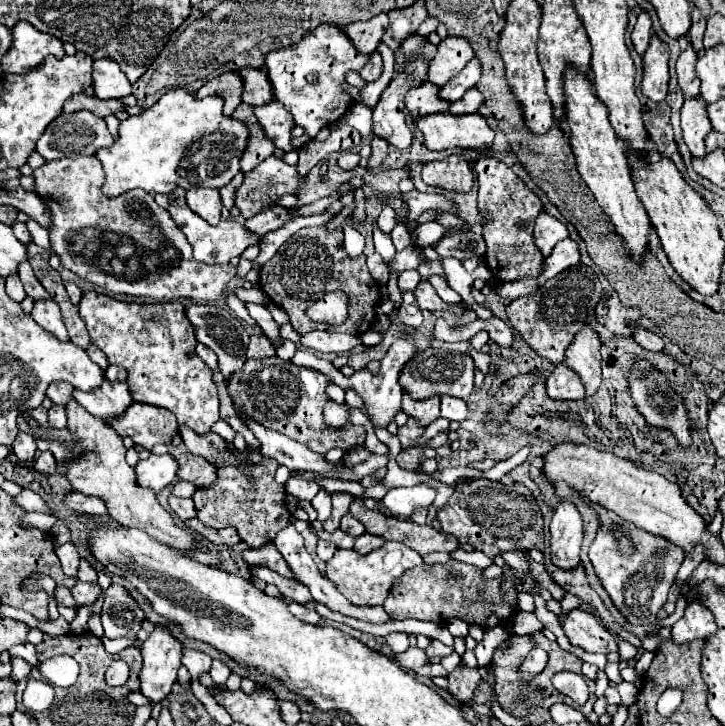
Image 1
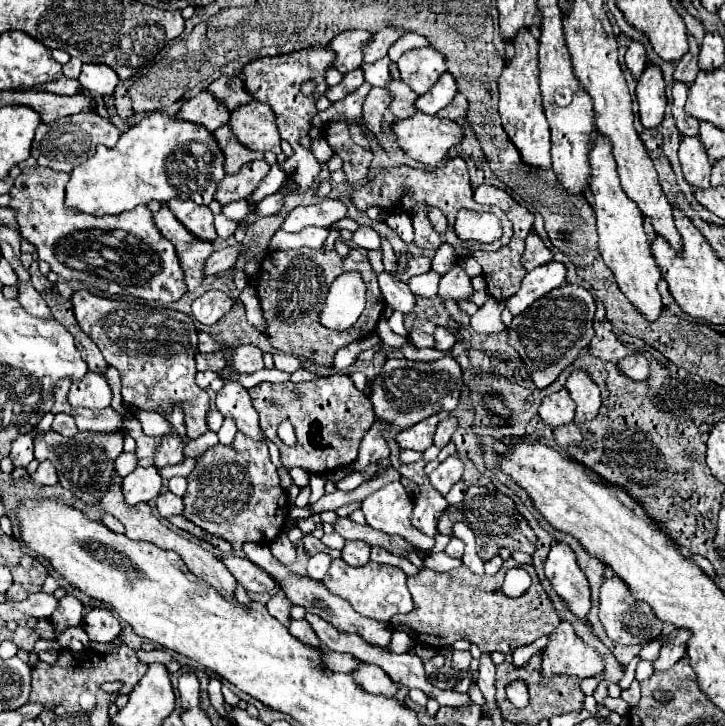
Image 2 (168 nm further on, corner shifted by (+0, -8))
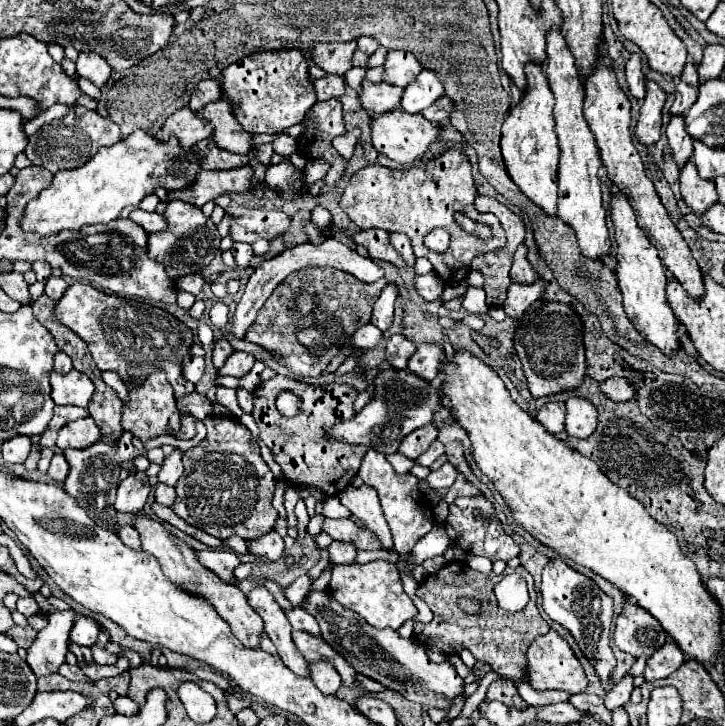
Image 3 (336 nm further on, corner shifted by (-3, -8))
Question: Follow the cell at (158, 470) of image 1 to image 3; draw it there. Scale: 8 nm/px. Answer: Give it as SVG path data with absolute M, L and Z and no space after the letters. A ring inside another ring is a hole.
M144 472L128 476L126 480L122 480L118 484L114 508L118 508L118 512L136 514L144 508L148 494L150 494L150 484L148 484L148 478Z

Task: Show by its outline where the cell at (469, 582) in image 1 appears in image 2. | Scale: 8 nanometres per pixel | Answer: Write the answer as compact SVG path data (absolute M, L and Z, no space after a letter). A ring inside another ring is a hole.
M509 558L504 561L497 574L477 576L469 568L459 566L451 572L433 572L423 568L419 574L407 578L407 588L413 596L415 608L405 616L393 616L389 622L393 630L407 632L417 644L435 646L437 650L449 648L455 640L465 638L481 648L481 652L501 650L505 654L513 652L517 646L535 642L543 634L551 634L561 618L553 608L551 598L543 590L537 572L531 564L518 564ZM521 567L533 578L531 588L519 596L511 598L503 592L503 580L508 570Z

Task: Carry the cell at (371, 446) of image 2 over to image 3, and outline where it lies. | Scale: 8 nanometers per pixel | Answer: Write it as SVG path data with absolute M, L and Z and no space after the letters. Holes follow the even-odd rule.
M368 450L366 458L362 460L362 466L358 470L358 476L362 478L364 484L372 486L378 492L384 518L386 518L386 522L390 526L390 532L392 532L394 550L400 556L406 556L412 550L412 546L422 536L426 536L432 530L432 526L434 526L434 520L432 520L434 518L434 514L432 514L432 502L428 500L428 496L420 494L418 478L414 478L410 474L406 474L406 476L396 474L394 468L390 466L390 462L386 460L386 456L380 454L380 452L374 452L374 450Z

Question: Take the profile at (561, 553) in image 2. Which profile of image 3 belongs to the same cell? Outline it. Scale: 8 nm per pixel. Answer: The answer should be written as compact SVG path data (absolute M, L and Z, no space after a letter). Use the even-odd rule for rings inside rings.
M552 560L552 564L544 566L542 572L542 608L548 614L550 620L562 624L578 642L578 648L582 654L592 660L594 672L600 678L602 688L608 692L610 690L610 676L616 668L616 658L610 648L610 624L614 616L614 606L612 598L606 596L594 580L588 576L572 570L570 566L564 564L564 560Z

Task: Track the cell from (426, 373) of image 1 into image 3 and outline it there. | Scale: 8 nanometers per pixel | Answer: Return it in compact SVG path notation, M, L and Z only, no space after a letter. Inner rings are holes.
M394 368L378 372L374 382L376 382L374 384L376 396L364 406L364 410L356 414L352 420L332 426L326 438L342 440L344 444L364 444L366 448L372 448L376 452L394 454L400 442L410 432L426 426L432 420L432 412L440 406L440 390L432 388L430 382L420 380L418 376L412 376L406 370L394 370Z

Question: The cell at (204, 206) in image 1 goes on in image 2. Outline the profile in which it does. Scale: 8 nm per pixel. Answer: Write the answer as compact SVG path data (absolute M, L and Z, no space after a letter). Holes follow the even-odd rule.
M169 200L169 210L173 210L177 220L185 224L195 236L203 240L217 238L213 226L213 212L209 210L209 206L199 206L193 200Z

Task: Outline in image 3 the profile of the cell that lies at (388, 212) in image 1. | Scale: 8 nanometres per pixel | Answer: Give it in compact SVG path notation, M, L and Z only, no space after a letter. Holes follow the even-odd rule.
M388 284L388 286L382 290L382 294L380 294L380 298L376 300L376 304L374 304L374 312L372 312L372 320L370 320L370 322L372 322L376 328L380 328L382 332L386 332L386 330L390 328L390 324L392 324L396 298L398 298L398 286L396 286L396 284Z

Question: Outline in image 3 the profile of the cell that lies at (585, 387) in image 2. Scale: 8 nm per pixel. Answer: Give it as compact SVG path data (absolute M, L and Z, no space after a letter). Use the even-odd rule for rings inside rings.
M570 398L566 402L566 434L574 438L588 438L598 424L596 408L584 398Z

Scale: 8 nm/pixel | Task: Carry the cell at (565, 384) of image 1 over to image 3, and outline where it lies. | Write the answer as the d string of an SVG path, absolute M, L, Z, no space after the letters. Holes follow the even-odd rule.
M550 402L540 408L540 412L536 414L536 420L544 424L550 434L558 436L564 432L564 416L566 416L564 402Z

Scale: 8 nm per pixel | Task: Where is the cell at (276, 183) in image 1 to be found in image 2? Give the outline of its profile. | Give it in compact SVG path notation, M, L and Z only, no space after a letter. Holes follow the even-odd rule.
M265 160L245 164L239 174L225 176L221 180L221 184L217 186L217 192L215 192L215 200L219 200L221 204L229 204L235 200L251 198L251 194L259 186L259 182L269 174L269 168L271 166Z

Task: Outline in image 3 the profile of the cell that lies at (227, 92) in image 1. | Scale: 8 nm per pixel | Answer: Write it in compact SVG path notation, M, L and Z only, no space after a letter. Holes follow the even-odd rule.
M188 106L168 116L164 126L160 128L160 140L168 140L170 136L176 136L182 148L192 148L198 140L204 140L210 134L212 134L212 126L206 120L198 118L196 112L188 110Z

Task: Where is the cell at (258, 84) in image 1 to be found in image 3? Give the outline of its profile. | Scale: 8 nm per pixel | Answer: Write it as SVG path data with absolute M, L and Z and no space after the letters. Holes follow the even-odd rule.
M204 80L196 86L196 90L190 96L188 108L192 112L198 112L200 108L204 108L210 102L216 102L222 98L222 90L220 90L220 82L218 80Z

